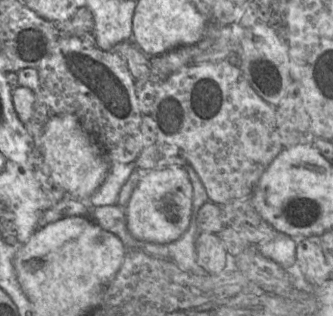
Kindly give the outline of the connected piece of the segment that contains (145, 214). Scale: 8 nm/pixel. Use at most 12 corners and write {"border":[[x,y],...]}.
{"border":[[172,166],[144,172],[124,214],[141,242],[187,230],[192,184]]}

